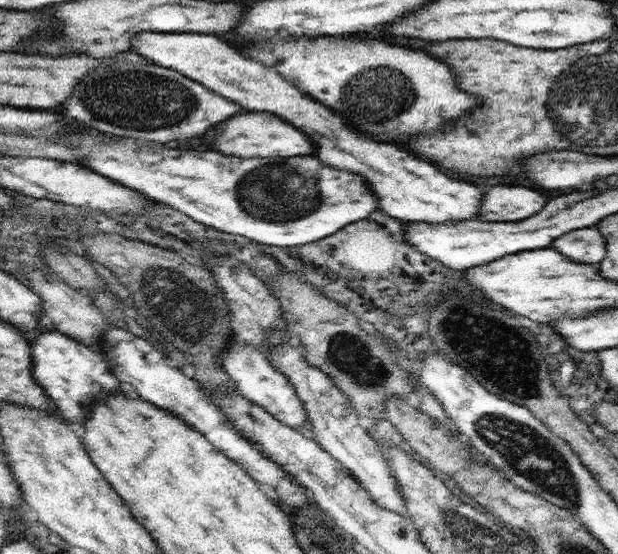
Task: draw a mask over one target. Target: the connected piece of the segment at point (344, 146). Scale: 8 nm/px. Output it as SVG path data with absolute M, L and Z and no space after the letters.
M146 31L132 37L132 51L144 55L146 59L180 71L188 79L202 83L214 93L236 101L248 111L270 111L288 119L294 127L300 127L316 143L316 157L322 163L338 170L348 169L356 175L368 179L367 185L378 199L378 207L403 222L424 221L424 223L446 223L464 221L476 217L480 209L482 191L470 183L452 179L440 173L434 165L412 157L410 153L390 145L374 141L354 127L348 127L340 115L332 109L326 111L322 103L310 101L298 87L288 83L274 69L256 63L248 55L240 53L236 47L224 43L216 35L198 33L154 33Z

